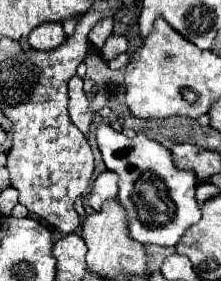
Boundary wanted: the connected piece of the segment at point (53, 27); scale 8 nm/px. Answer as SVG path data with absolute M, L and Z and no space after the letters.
M43 22L37 28L33 28L33 32L29 34L31 48L39 48L39 50L53 50L61 46L63 40L65 40L65 32L59 22Z

